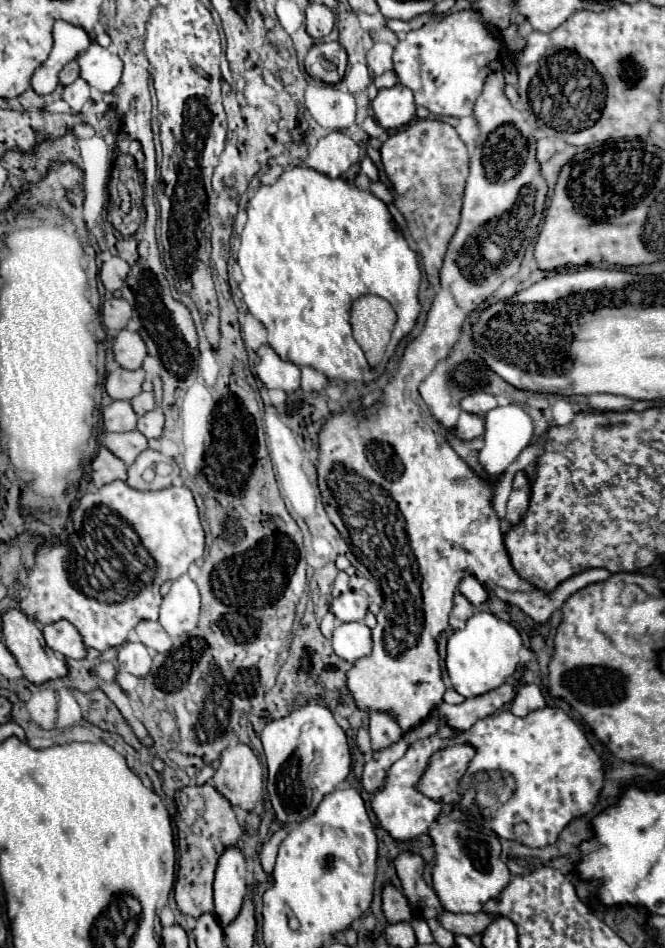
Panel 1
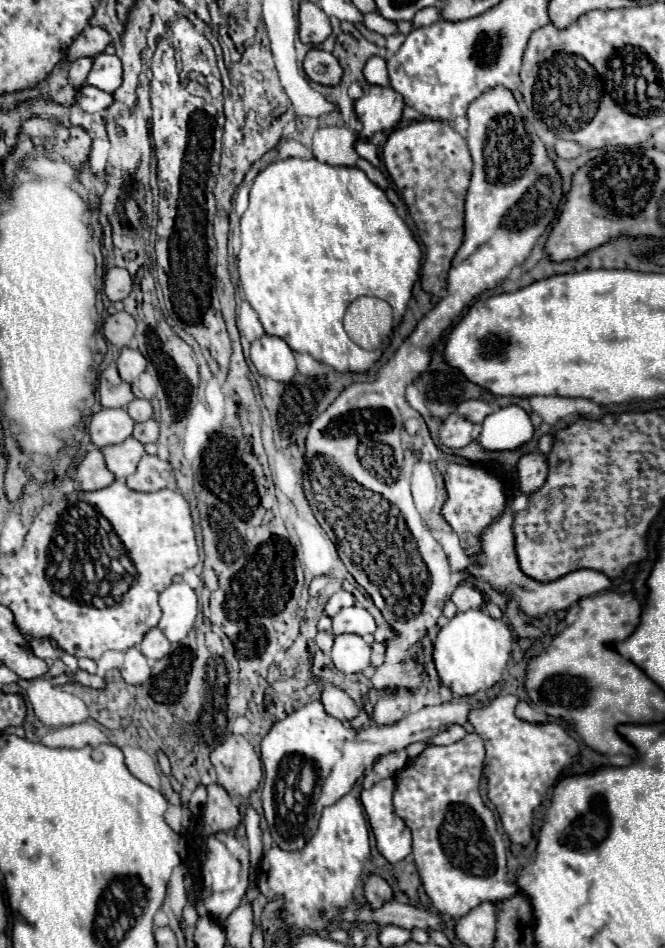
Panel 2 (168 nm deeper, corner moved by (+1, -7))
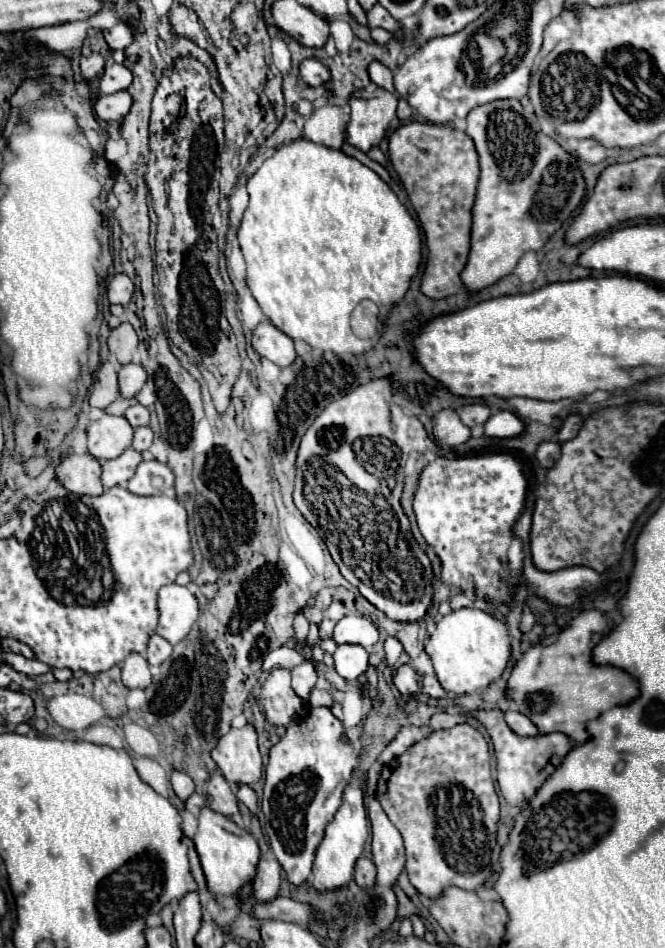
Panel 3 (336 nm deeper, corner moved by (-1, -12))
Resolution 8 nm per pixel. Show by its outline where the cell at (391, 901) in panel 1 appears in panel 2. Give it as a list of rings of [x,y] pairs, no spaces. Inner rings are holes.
[[[368,876],[366,878],[366,882],[364,882],[364,896],[366,896],[366,902],[372,908],[380,908],[380,904],[386,904],[386,902],[394,900],[392,888],[380,876]]]

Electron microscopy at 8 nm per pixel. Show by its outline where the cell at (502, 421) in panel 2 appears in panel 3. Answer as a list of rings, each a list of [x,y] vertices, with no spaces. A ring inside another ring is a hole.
[[[498,411],[484,423],[486,437],[514,437],[524,431],[522,421],[512,411]]]

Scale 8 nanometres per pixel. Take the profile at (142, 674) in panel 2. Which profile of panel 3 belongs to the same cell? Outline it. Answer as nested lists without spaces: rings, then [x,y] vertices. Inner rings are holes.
[[[132,653],[122,663],[122,683],[128,689],[136,689],[136,687],[138,689],[146,689],[152,683],[152,675],[150,675],[150,669],[148,669],[148,661],[142,655]]]

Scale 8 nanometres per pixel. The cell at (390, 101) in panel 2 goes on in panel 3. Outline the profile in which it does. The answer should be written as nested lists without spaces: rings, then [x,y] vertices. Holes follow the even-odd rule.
[[[368,87],[350,97],[350,123],[346,127],[346,141],[364,153],[378,145],[390,121],[396,117],[396,95],[382,87]]]

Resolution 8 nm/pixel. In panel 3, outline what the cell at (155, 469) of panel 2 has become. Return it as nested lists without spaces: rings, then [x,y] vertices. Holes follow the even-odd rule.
[[[142,461],[128,481],[128,491],[134,495],[160,495],[174,485],[174,473],[158,461]]]

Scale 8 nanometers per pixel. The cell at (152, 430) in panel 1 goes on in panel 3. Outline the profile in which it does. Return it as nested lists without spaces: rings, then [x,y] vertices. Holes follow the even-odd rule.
[[[136,427],[134,429],[134,439],[132,439],[132,447],[136,451],[144,451],[152,445],[152,431],[150,427]]]

